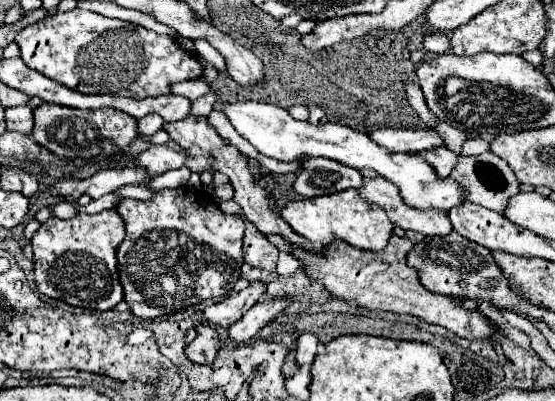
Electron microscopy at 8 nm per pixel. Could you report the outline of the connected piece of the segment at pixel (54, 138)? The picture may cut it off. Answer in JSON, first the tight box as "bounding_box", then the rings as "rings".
{"bounding_box":[32,104,138,160],"rings":[[[42,104],[34,110],[34,130],[32,138],[52,154],[64,160],[86,160],[96,158],[100,154],[112,154],[126,150],[138,134],[138,120],[130,118],[130,114],[120,114],[114,108],[98,108],[98,110],[78,110],[58,104]]]}

